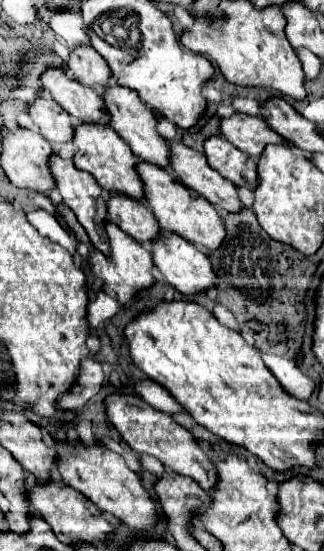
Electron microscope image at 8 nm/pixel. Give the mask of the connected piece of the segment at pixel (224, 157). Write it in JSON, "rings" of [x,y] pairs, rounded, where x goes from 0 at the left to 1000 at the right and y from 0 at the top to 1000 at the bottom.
{"rings":[[[654,245],[630,256],[630,281],[685,321],[728,336],[753,336],[784,343],[796,336],[790,318],[790,292],[784,285],[759,285],[735,267],[704,260],[698,252]]]}

